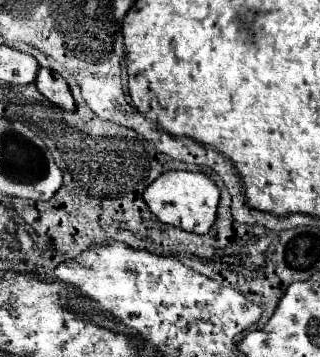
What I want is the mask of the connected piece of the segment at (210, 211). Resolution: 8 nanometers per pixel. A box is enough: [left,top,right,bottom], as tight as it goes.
[143,172,219,234]

